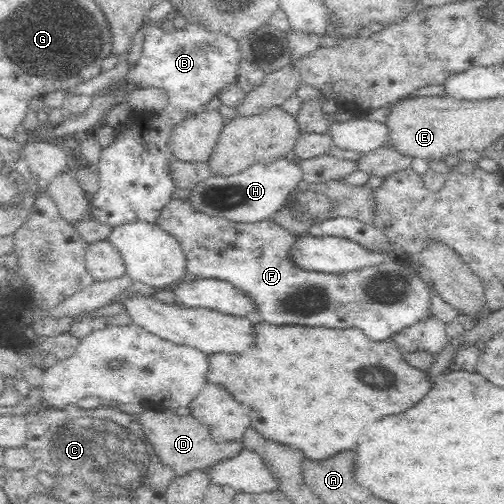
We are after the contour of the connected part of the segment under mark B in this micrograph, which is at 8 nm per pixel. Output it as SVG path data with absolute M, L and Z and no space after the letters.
M156 20L156 22L148 24L148 26L146 26L146 32L144 32L144 44L142 47L142 52L140 53L139 59L134 62L132 66L129 66L129 70L125 74L124 83L133 84L133 86L138 89L154 87L160 88L160 90L166 90L166 96L168 96L168 104L166 104L166 106L164 106L164 108L162 108L162 110L160 110L160 112L158 113L136 110L136 115L134 115L134 110L132 109L133 117L130 119L127 118L125 124L114 128L114 130L120 130L120 133L122 134L118 134L116 138L114 137L112 142L110 142L108 148L102 148L102 153L100 154L100 159L98 160L98 163L92 165L97 171L99 188L94 194L88 197L88 217L92 217L96 219L99 224L104 224L105 226L110 226L111 228L122 224L127 224L126 222L157 222L157 218L160 216L162 209L168 204L168 202L172 200L172 194L174 194L174 190L176 190L176 183L171 177L170 171L172 171L172 164L174 164L174 162L178 162L178 159L176 159L176 155L172 153L172 149L170 149L169 146L169 138L172 136L174 128L182 124L182 122L186 120L186 117L192 117L196 113L198 113L200 111L200 107L206 106L206 104L208 104L208 102L210 102L212 98L220 98L220 94L222 94L222 92L224 92L226 88L230 88L230 86L232 86L233 88L238 87L239 62L244 59L243 54L239 49L238 40L232 38L231 36L228 36L227 34L224 34L223 32L220 32L219 30L210 30L209 28L207 28L207 26L205 26L205 24L203 24L203 22L189 22L189 24L187 26L184 26L182 30L174 30L174 32L166 32L162 25L162 22Z

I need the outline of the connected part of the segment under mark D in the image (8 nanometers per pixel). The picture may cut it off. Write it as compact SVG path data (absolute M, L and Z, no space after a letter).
M145 408L137 417L143 433L155 448L155 453L160 457L161 462L168 465L177 476L184 476L191 470L207 472L215 464L235 457L245 449L243 440L216 442L209 427L192 415L177 415L175 410L171 409Z

